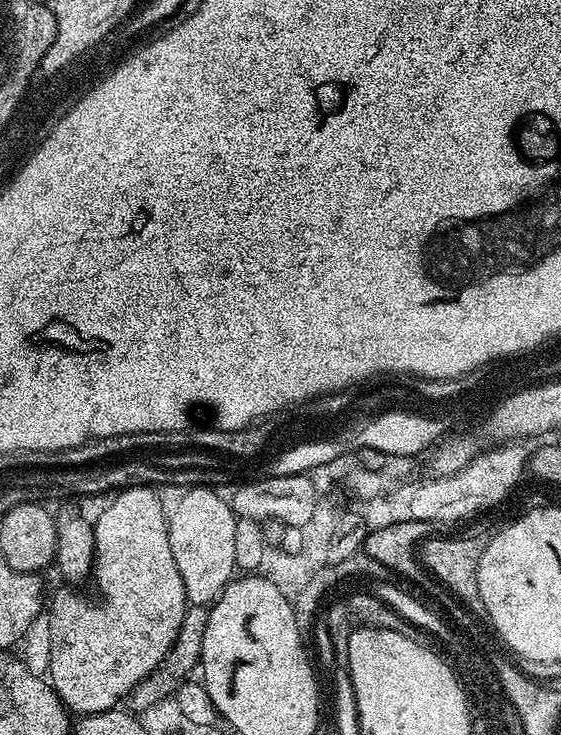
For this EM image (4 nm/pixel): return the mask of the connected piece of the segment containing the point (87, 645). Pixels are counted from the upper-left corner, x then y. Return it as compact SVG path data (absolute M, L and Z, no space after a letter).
M145 486L142 488L125 488L117 491L111 497L112 500L100 512L100 517L95 517L94 527L96 529L96 559L94 561L94 581L96 588L100 591L100 600L91 600L88 596L76 592L80 590L68 590L72 592L51 593L46 604L46 616L48 612L48 672L50 683L54 691L60 695L60 703L65 708L76 714L92 716L95 712L108 712L111 708L117 707L120 699L131 697L140 680L144 680L150 673L155 671L163 662L172 644L178 638L179 628L182 626L184 612L187 611L190 603L187 598L187 591L183 586L182 576L175 565L174 557L170 550L170 538L168 537L168 521L166 508L160 501L160 496L155 487Z

